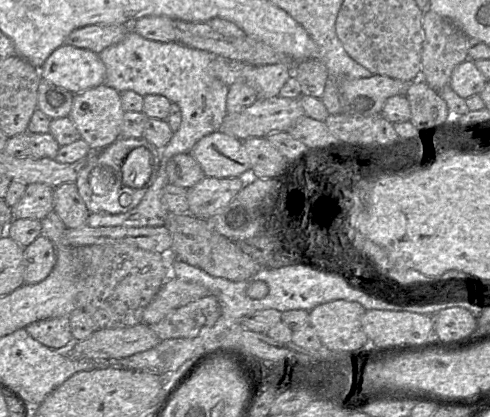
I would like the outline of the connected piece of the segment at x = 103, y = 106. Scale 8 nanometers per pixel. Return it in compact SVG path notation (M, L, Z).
M106 84L74 94L72 110L69 114L81 138L89 144L92 152L108 147L121 137L123 116L124 109L120 93Z

